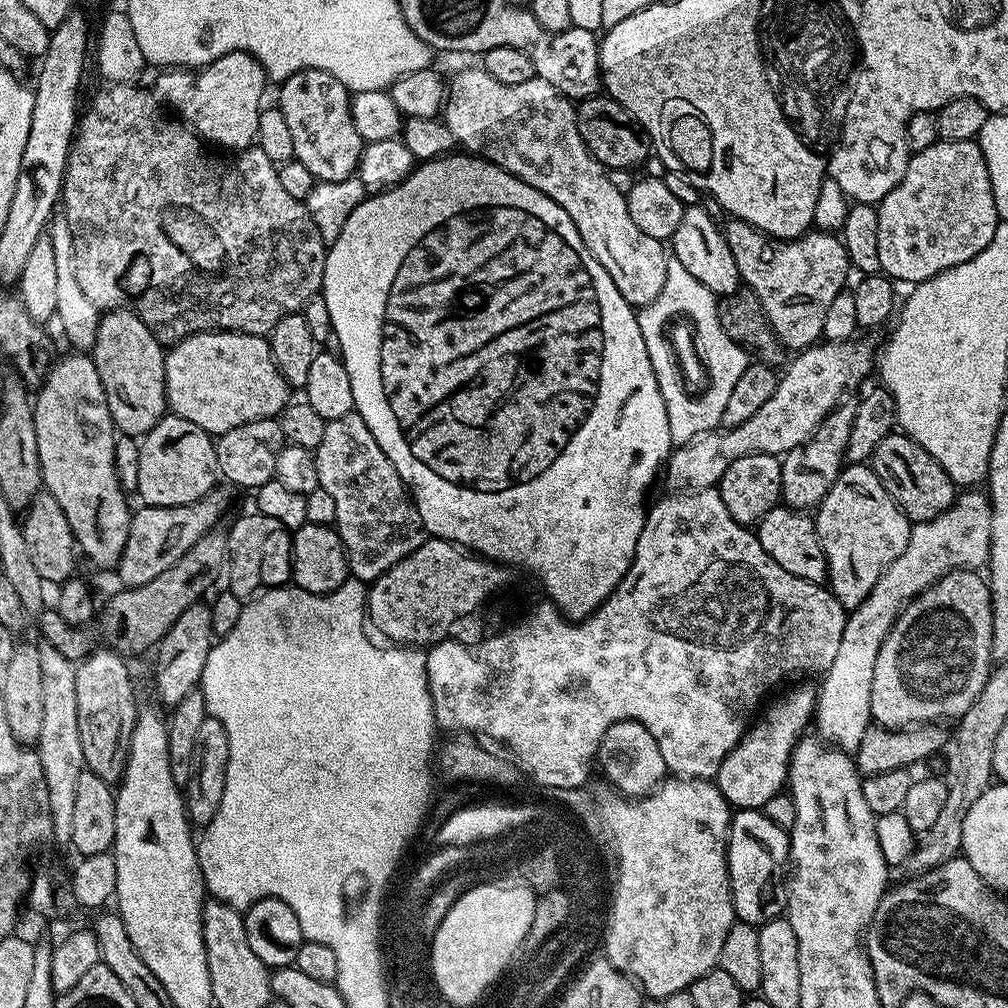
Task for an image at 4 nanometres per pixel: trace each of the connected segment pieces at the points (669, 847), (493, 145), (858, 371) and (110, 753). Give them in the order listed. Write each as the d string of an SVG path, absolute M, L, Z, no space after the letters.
M668 778L661 782L656 789L648 793L647 796L641 796L639 798L629 798L627 796L621 796L619 794L611 794L599 805L600 812L603 816L603 823L606 825L606 832L609 837L612 836L616 839L616 846L614 844L615 858L618 861L618 875L623 879L623 884L620 885L621 893L617 897L616 901L616 916L612 924L606 928L606 931L602 936L602 946L604 942L603 955L606 957L608 963L613 964L618 971L623 972L632 977L636 981L637 985L642 989L645 997L653 996L656 1002L663 1002L670 994L678 994L679 992L687 992L688 987L695 982L698 978L702 978L702 974L706 974L710 969L717 967L720 963L720 955L722 954L722 942L726 942L726 934L730 934L733 924L737 923L736 911L732 905L732 887L730 886L730 878L728 877L728 828L732 824L732 818L734 815L733 809L728 803L728 799L721 794L720 789L716 787L712 780L683 780L681 778Z
M482 66L464 68L452 84L447 85L446 99L442 109L442 119L450 126L450 134L454 134L457 145L465 153L475 154L479 159L496 165L511 176L534 186L542 194L549 196L574 222L582 242L594 254L594 258L610 274L614 286L618 286L618 294L626 298L626 302L639 310L645 308L658 294L662 294L662 282L666 282L666 266L670 259L665 245L659 240L650 238L650 234L642 234L628 213L627 195L611 180L609 169L590 154L586 142L578 134L576 121L576 104L562 95L550 82L539 78L530 82L522 82L519 86L506 86L506 82L497 82L490 78Z
M861 338L850 340L833 340L831 342L817 342L803 350L797 351L796 356L787 361L786 367L779 373L774 394L752 415L742 426L713 430L704 433L688 444L681 444L669 455L666 461L669 489L695 490L697 488L716 488L722 474L730 470L738 458L746 458L746 454L770 454L783 457L785 452L794 450L794 446L802 446L818 430L818 426L827 418L837 404L849 395L851 388L856 388L868 375L874 372L874 352L866 341Z
M103 647L89 652L75 665L74 689L84 768L98 774L98 778L107 784L115 785L124 775L124 764L128 761L128 739L138 708L136 696L132 693L132 676L128 673L129 661L111 647Z

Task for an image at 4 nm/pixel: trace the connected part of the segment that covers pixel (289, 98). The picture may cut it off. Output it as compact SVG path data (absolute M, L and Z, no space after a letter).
M298 70L298 74L294 74L290 78L283 80L279 88L280 100L278 100L278 107L282 110L282 118L286 118L286 126L290 126L290 139L294 141L294 159L298 162L302 162L302 166L306 166L306 170L310 170L310 174L314 174L317 181L325 180L326 182L338 182L339 180L345 180L348 176L353 175L360 167L360 156L364 153L366 141L358 134L358 126L354 126L352 102L348 88L342 86L342 82L338 82L338 78L334 78L322 70Z

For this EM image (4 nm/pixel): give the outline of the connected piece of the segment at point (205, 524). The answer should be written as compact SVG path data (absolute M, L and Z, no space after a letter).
M221 490L208 492L198 502L178 506L177 508L153 508L140 506L132 512L132 521L128 527L126 544L120 555L119 564L114 572L120 575L120 584L125 588L137 588L162 574L162 570L170 570L202 538L207 532L217 527L216 519L224 512L228 504L228 496Z

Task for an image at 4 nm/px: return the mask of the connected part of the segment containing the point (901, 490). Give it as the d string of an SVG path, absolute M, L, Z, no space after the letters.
M893 431L891 436L878 442L870 467L909 521L933 520L956 503L958 485L950 478L950 474L946 474L946 470L942 470L942 466L934 462L934 458L930 458L930 454L926 454L926 450L922 450L922 446L918 446L918 442L914 442L903 431Z

